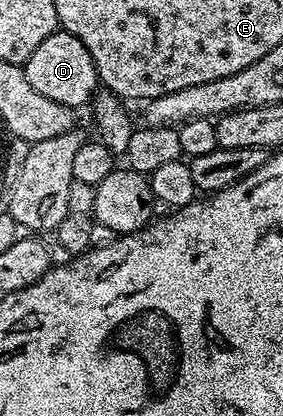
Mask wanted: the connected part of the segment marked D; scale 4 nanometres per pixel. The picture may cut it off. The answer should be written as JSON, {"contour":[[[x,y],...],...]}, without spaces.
{"contour":[[[62,28],[45,36],[45,40],[41,40],[39,47],[33,51],[33,56],[29,56],[22,67],[25,80],[29,80],[29,84],[41,92],[41,96],[49,96],[49,100],[57,100],[57,104],[72,108],[86,107],[100,85],[99,73],[95,70],[93,56],[89,56],[89,48],[85,48],[77,36]]]}

